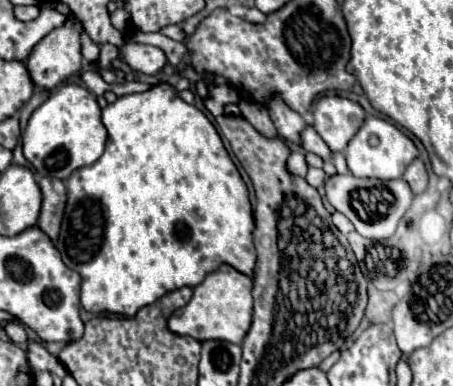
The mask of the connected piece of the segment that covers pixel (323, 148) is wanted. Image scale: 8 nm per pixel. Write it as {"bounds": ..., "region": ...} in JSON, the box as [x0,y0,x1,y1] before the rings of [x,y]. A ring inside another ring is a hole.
{"bounds":[301,127,331,161],"region":[[[305,127],[303,129],[303,133],[301,133],[301,147],[311,151],[311,153],[315,153],[315,155],[319,155],[323,161],[331,159],[329,147],[325,145],[325,141],[321,141],[321,137],[315,133],[313,127]]]}

